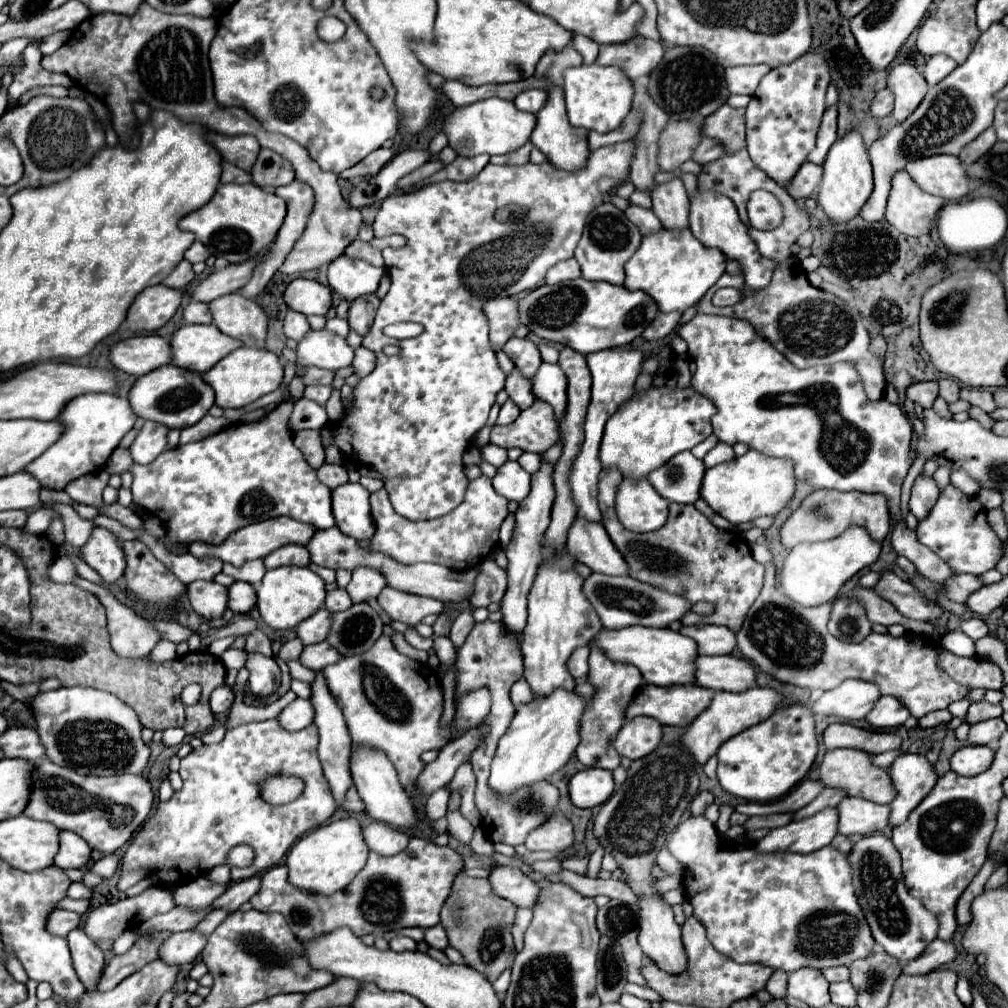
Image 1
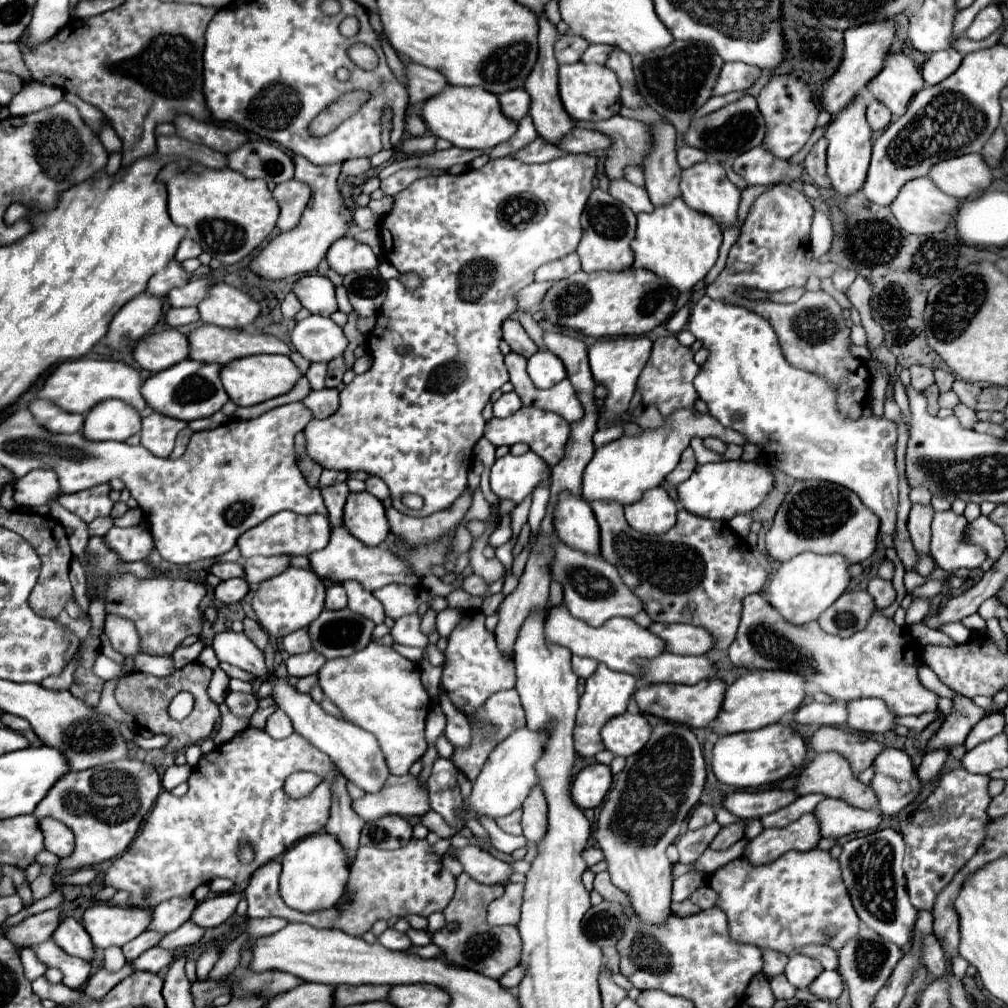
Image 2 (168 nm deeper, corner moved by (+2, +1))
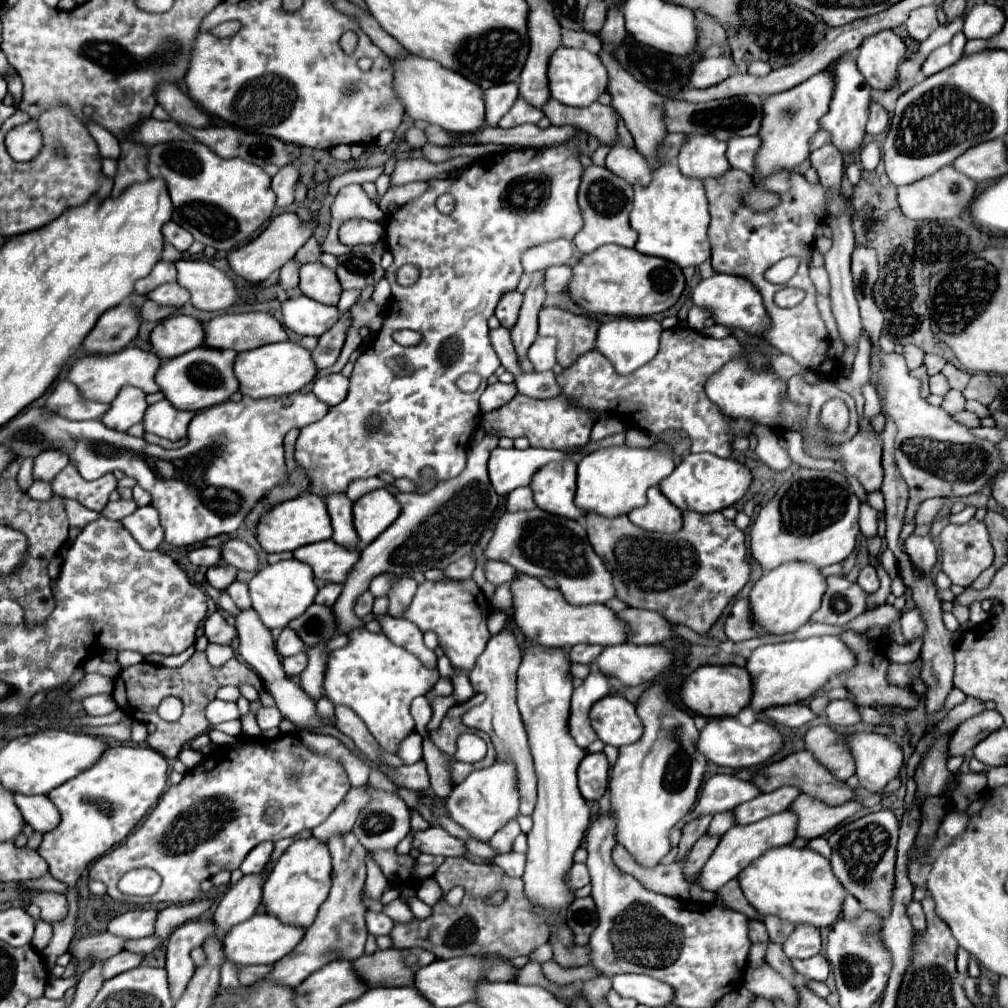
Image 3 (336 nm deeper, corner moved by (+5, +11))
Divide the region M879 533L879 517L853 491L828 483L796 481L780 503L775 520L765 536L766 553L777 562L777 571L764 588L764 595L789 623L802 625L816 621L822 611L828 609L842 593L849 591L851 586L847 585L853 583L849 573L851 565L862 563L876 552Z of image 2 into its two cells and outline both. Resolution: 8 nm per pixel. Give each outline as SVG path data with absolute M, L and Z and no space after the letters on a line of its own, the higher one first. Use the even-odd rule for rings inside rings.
M796 481L780 503L766 541L766 553L780 563L804 551L841 554L850 563L862 563L876 552L880 519L853 491L828 483Z
M804 551L791 557L791 559L785 560L784 562L777 563L777 571L773 573L772 578L769 579L767 586L764 588L764 595L767 596L769 603L773 607L777 608L777 611L784 615L784 618L789 623L802 625L802 623L810 623L810 621L816 621L821 615L822 611L825 611L836 601L842 593L849 591L853 580L851 580L851 569L852 563L845 558L845 556L837 554L817 554L811 551Z

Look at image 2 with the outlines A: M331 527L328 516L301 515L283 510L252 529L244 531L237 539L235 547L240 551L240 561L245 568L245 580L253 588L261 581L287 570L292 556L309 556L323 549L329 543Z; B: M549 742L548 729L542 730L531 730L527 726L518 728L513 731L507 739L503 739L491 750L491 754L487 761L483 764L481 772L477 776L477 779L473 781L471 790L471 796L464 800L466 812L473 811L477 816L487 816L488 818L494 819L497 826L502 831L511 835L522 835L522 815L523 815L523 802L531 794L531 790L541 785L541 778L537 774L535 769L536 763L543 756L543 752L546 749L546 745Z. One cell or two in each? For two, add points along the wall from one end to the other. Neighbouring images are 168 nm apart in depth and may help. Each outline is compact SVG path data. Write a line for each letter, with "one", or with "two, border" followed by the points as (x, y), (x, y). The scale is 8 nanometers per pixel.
A: two, border (291, 556), (286, 553), (270, 556), (257, 555), (241, 561)
B: two, border (521, 808), (517, 808), (508, 814), (497, 816), (494, 819)

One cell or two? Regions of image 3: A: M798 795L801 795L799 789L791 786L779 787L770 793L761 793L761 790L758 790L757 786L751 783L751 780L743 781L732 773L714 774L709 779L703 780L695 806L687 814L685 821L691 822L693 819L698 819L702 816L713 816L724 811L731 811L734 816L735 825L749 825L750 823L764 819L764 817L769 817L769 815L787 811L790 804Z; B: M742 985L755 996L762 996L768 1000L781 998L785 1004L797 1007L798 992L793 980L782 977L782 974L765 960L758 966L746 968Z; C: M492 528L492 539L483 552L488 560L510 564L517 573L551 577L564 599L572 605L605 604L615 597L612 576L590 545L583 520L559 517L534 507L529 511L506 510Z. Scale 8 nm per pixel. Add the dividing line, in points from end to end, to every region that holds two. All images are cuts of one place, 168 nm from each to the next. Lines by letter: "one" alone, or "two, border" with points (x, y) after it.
A: two, border (761, 793), (737, 804), (730, 810)
B: one
C: one

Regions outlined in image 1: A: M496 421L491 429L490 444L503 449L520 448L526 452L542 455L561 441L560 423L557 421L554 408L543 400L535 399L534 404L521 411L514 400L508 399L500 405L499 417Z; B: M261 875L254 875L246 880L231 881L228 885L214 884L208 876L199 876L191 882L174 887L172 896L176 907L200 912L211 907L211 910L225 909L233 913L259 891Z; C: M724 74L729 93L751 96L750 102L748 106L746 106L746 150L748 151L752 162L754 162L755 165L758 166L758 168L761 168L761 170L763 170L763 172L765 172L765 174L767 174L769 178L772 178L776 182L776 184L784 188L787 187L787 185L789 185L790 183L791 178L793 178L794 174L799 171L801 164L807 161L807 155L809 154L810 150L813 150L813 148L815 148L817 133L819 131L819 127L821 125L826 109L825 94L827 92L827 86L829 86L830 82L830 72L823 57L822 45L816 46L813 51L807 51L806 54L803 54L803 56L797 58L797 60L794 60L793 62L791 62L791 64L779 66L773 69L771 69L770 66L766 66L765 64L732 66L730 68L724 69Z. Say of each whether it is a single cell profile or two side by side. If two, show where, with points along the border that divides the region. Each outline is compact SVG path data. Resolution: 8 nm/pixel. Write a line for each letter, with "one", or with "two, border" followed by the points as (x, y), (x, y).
A: two, border (521, 411), (510, 423), (496, 423)
B: two, border (228, 885), (219, 896), (209, 906)
C: two, border (771, 69), (760, 80), (751, 96)

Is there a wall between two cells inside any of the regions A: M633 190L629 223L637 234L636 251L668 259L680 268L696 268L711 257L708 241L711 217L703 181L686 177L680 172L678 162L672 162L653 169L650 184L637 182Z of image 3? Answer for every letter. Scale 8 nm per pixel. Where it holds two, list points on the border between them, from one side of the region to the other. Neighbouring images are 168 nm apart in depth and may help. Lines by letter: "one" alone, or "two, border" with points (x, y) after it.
A: one

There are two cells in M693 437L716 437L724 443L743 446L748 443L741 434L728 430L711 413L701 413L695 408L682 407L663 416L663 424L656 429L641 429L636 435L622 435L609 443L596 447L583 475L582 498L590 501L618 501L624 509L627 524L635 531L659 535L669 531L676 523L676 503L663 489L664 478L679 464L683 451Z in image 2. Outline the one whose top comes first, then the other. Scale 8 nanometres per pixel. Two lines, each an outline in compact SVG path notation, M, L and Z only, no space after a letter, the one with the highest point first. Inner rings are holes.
M678 408L673 410L670 415L663 416L661 427L656 429L643 428L641 433L622 435L618 439L602 444L601 447L596 447L593 457L590 463L588 463L587 468L585 468L583 475L582 498L587 502L598 500L618 501L622 506L628 503L635 503L635 501L641 499L644 491L663 484L664 478L668 476L668 473L675 470L675 467L679 464L683 451L690 446L689 443L691 443L693 437L703 440L708 437L716 437L716 439L721 439L724 443L735 443L739 446L748 443L738 432L723 427L722 423L716 417L713 417L711 413L701 413L695 408Z
M662 485L643 492L641 499L623 506L627 524L635 531L659 535L676 523L676 503Z

